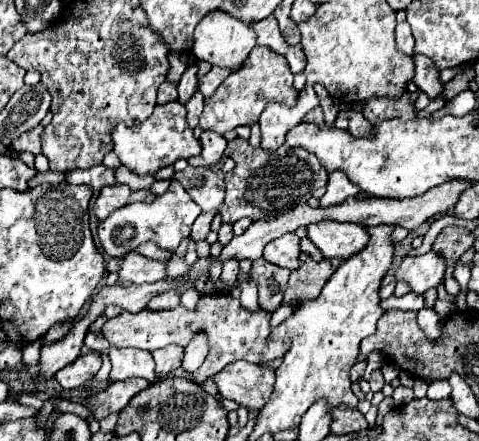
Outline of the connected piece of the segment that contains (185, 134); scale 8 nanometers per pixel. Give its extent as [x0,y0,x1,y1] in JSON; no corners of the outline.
[112,101,200,175]

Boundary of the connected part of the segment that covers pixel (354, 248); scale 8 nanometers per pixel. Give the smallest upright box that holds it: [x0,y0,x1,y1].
[308,221,370,259]

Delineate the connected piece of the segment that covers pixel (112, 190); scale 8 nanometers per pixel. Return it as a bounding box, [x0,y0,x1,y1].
[94,185,156,221]

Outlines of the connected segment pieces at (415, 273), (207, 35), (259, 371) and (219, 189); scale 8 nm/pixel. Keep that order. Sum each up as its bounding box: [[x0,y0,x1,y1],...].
[[394,251,446,293],[192,11,256,69],[214,361,274,413],[174,167,224,213]]

